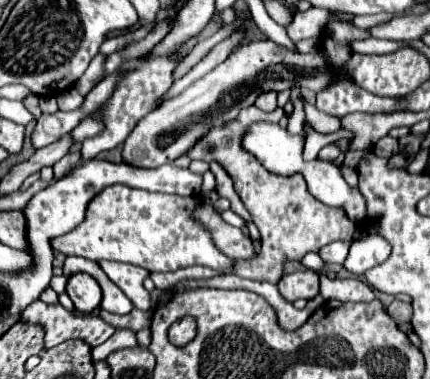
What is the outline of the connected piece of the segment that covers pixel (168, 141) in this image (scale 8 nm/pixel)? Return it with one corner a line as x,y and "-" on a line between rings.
274,41
240,45
226,61
186,87
178,97
168,99
162,107
142,117
124,141
122,161
140,169
154,169
164,163
172,163
176,157
186,155
214,127
224,127
234,121
240,109
254,105
260,93
280,93
292,85
308,87
312,91
320,91
328,85
328,63
324,61
324,53
292,53

